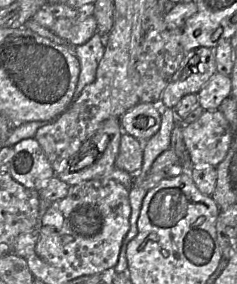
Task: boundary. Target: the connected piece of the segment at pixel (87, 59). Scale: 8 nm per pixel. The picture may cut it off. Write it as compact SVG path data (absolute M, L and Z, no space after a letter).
M95 33L86 43L75 47L74 54L80 64L80 73L74 99L80 95L86 85L94 81L98 64L104 55L105 45L106 38L101 38Z

